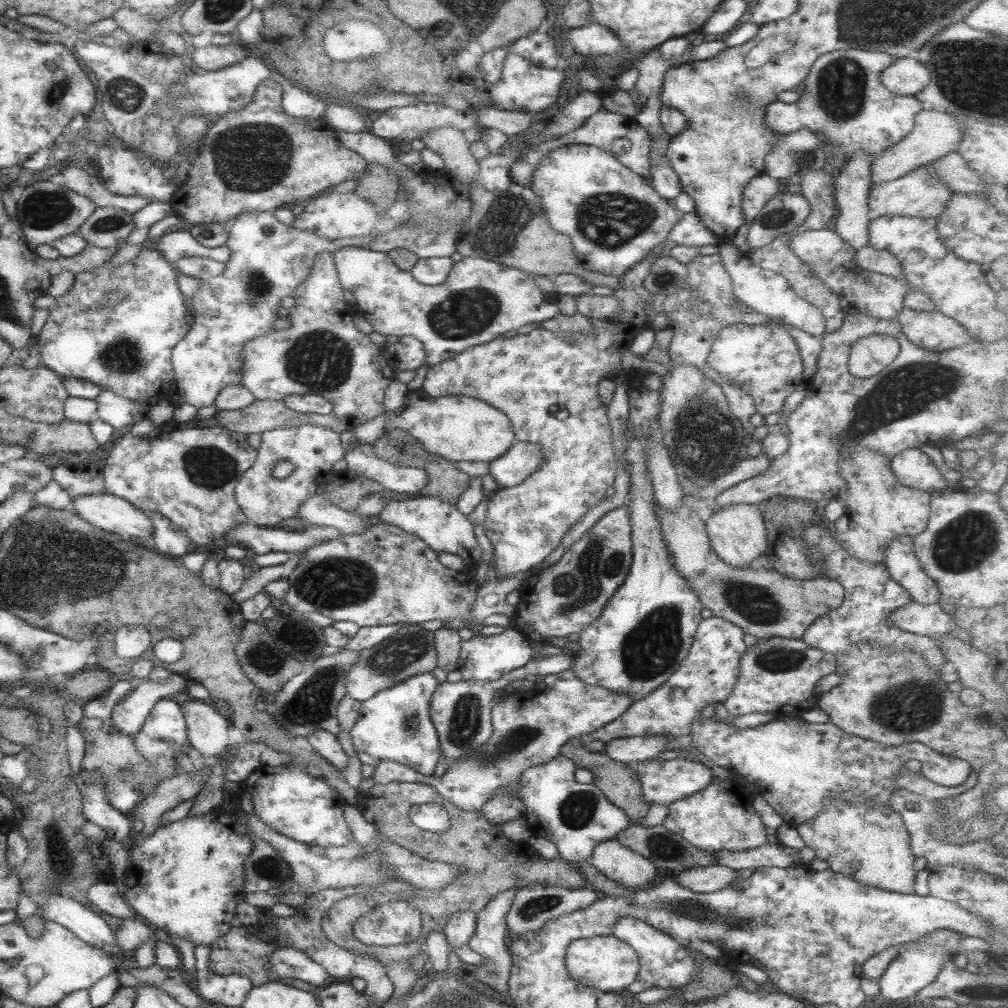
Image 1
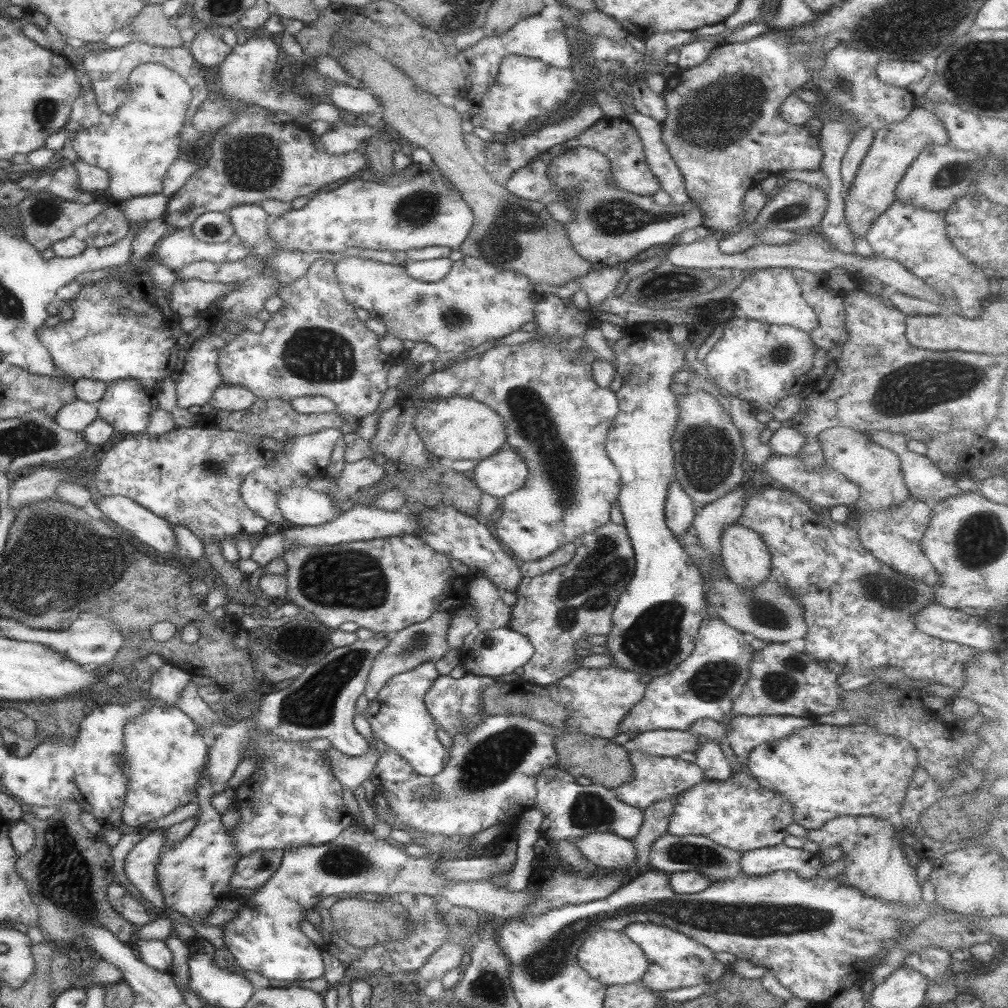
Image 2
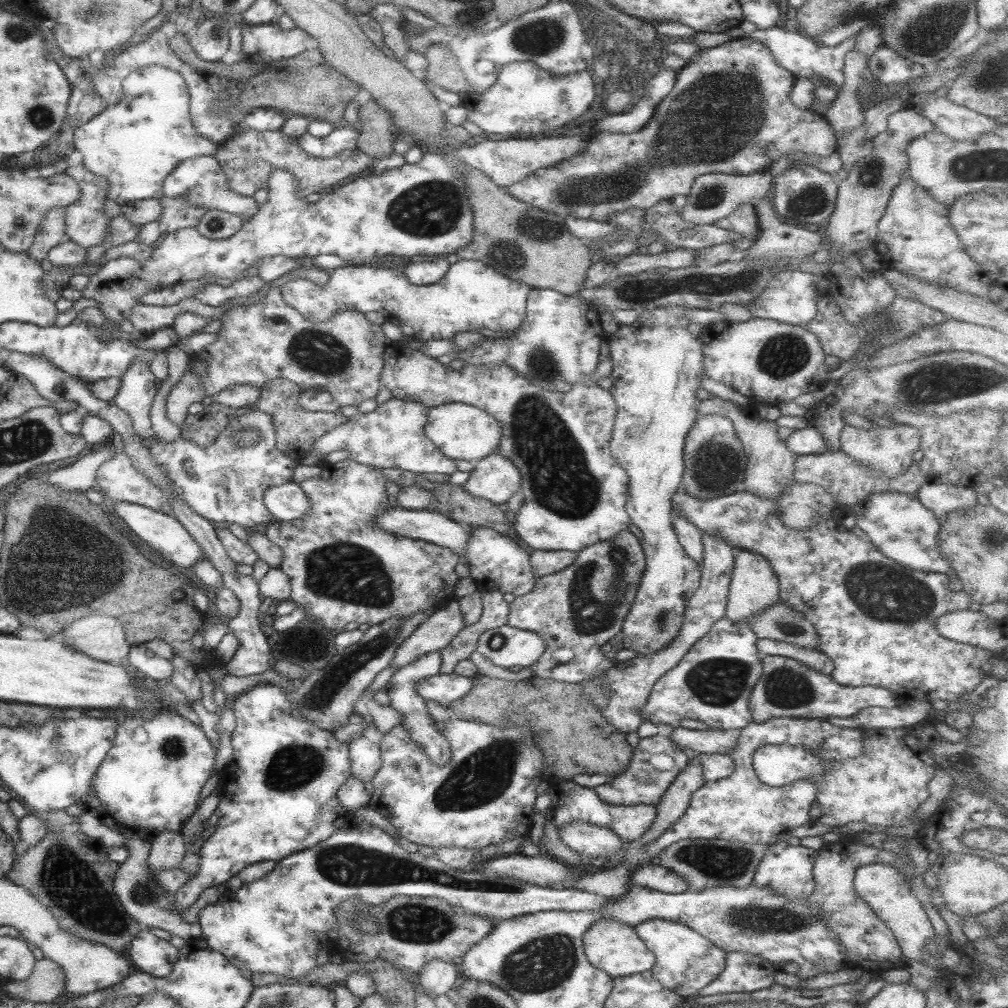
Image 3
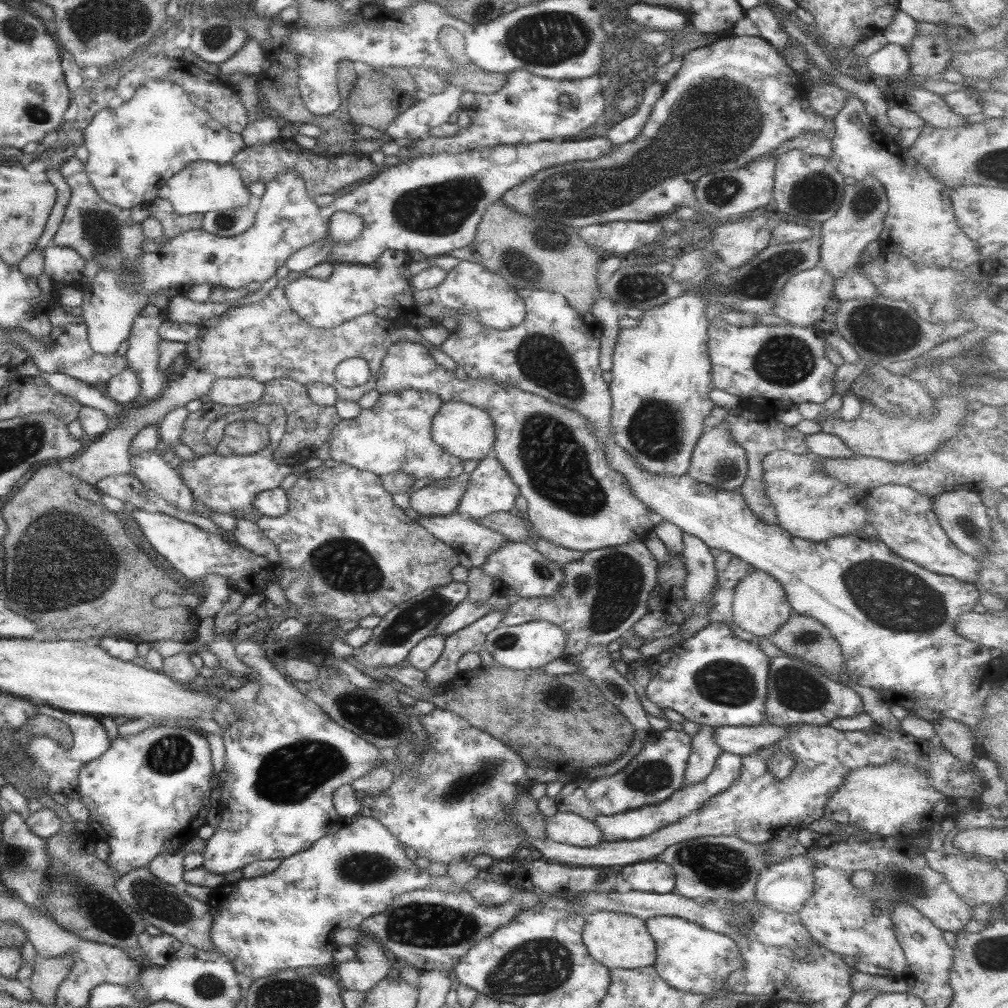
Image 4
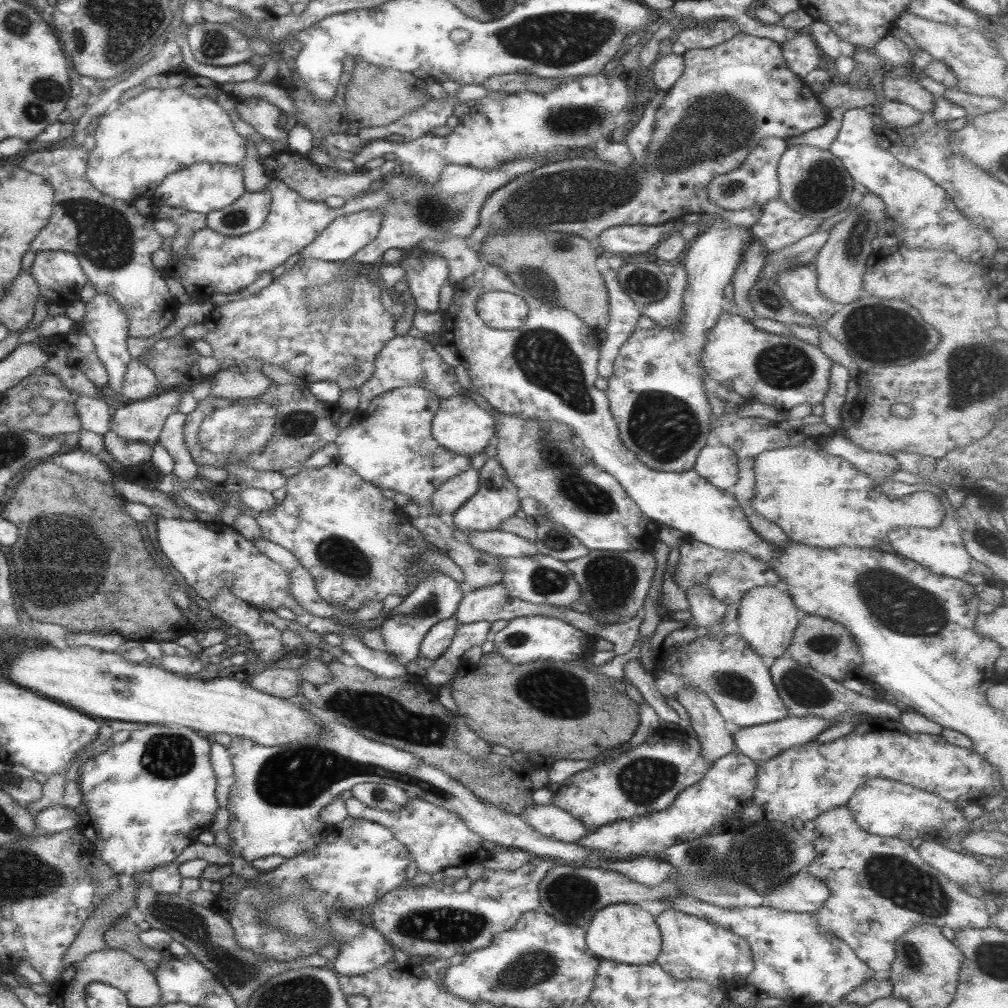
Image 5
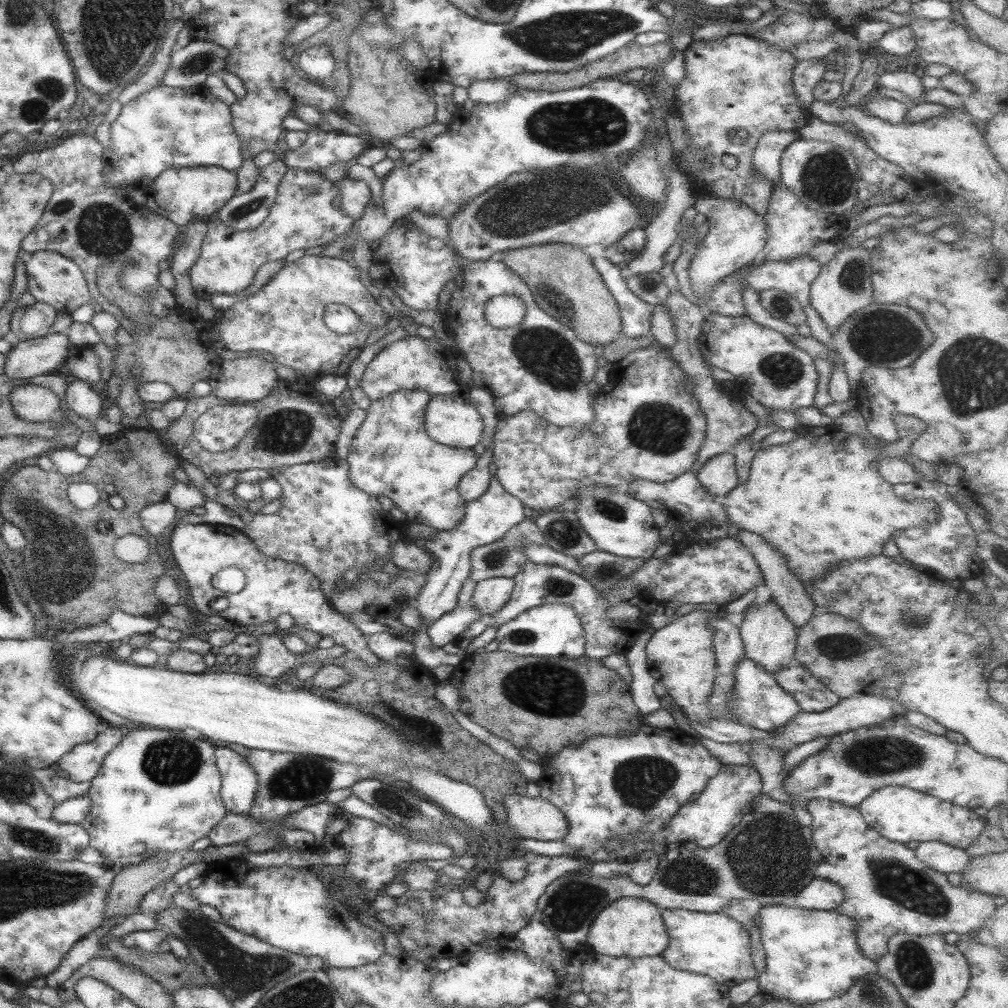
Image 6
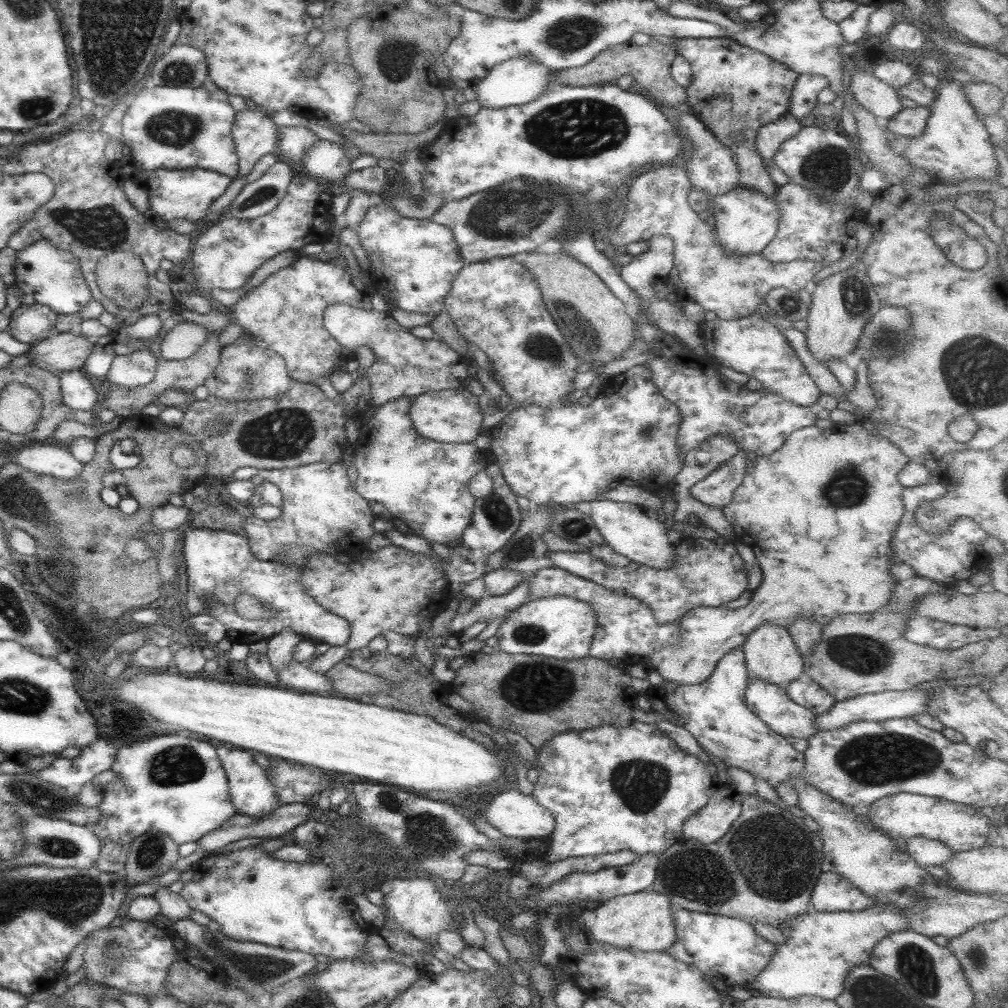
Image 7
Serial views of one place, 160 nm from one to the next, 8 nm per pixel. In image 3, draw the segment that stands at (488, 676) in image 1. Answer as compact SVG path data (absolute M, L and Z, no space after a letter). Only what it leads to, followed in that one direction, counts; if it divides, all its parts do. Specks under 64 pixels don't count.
M507 624L487 630L479 636L475 653L499 668L530 667L543 654L543 641L539 635Z

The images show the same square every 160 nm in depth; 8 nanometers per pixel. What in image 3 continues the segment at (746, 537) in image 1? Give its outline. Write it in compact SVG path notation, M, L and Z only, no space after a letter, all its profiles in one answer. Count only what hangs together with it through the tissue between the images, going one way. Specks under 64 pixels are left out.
M737 549L734 552L733 568L730 572L728 593L724 609L724 618L732 622L747 622L769 605L779 602L778 579L768 560L760 554L747 549Z

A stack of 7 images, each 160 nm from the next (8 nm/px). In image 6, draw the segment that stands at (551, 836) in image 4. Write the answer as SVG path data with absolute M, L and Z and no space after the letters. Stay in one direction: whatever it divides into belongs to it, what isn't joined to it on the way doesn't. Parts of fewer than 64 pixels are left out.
M510 794L504 798L503 803L507 818L505 822L513 832L521 839L531 839L536 841L556 841L565 836L568 826L564 814L555 808L549 801L541 797L528 798L521 794Z

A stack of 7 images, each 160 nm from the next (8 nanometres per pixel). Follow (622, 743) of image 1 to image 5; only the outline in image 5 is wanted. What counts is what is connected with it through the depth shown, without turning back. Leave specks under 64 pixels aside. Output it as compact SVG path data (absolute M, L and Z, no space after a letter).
M787 716L768 722L767 724L753 725L752 727L745 727L733 732L733 745L736 753L746 756L753 760L753 762L759 762L772 759L777 754L781 754L783 750L787 748L793 748L793 746L799 746L800 744L813 741L817 737L817 733L825 730L829 725L838 723L840 720L833 720L827 722L824 718L817 718L816 716Z

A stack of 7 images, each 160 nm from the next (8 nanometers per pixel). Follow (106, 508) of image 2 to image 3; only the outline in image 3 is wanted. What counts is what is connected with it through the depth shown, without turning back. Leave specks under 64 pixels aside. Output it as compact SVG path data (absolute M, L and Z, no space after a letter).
M120 502L115 504L113 514L123 520L123 524L143 542L147 542L147 546L151 546L153 550L157 550L161 556L165 556L169 562L173 562L179 568L185 568L190 572L190 568L199 560L204 558L200 546L191 538L191 535L181 526L181 523L173 516L167 516L165 513L154 511L138 504L129 504Z

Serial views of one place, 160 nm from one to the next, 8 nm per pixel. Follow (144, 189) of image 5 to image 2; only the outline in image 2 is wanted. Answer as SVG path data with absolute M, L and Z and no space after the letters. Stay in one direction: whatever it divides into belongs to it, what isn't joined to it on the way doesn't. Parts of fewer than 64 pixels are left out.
M152 62L139 63L128 74L126 99L113 113L109 126L91 126L79 130L73 136L70 147L77 159L84 164L104 170L108 174L105 192L111 198L122 202L131 198L151 196L160 193L165 172L173 160L181 158L179 132L183 125L184 114L191 98L189 85L174 71Z

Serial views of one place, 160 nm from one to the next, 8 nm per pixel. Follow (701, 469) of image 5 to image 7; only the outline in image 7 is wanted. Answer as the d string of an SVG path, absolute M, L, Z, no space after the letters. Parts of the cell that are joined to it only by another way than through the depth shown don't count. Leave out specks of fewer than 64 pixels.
M741 456L722 462L705 478L701 478L693 484L689 488L689 494L697 504L722 510L731 500L737 485L742 481L744 466L745 459Z

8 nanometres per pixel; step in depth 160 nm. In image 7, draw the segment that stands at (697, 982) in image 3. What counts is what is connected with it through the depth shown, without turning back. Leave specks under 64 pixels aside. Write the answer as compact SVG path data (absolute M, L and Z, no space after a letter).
M677 909L671 912L675 940L664 950L675 960L679 960L705 976L739 976L739 984L751 982L769 962L774 944L759 938L754 933L753 925L746 920L714 915L713 913L693 912Z

